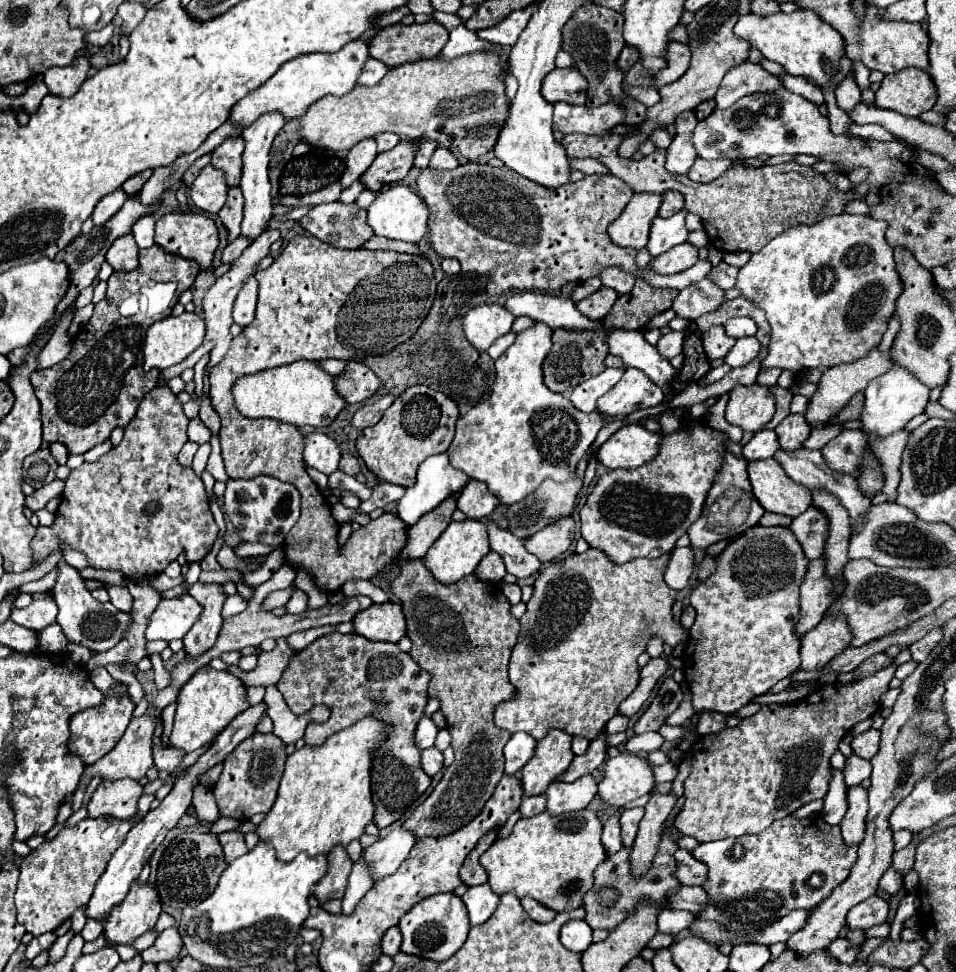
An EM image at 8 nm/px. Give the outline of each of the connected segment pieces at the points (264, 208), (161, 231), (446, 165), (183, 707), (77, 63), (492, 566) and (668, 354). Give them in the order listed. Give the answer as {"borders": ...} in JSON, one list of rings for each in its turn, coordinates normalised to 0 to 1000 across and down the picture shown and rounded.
{"borders":[[[[280,116],[274,118],[270,124],[266,124],[266,129],[262,129],[255,137],[253,143],[257,147],[255,153],[255,176],[253,176],[253,186],[251,186],[251,194],[255,199],[255,227],[253,227],[253,244],[266,248],[270,246],[270,242],[278,236],[280,227],[285,225],[285,203],[282,203],[282,186],[280,186],[280,157],[282,157],[282,149],[289,141],[289,137],[297,131],[297,122],[291,116]]],[[[176,219],[163,227],[161,248],[172,258],[199,264],[218,277],[228,254],[228,236],[211,219]]],[[[456,151],[454,159],[450,162],[450,174],[460,174],[460,176],[471,176],[471,174],[477,174],[481,168],[479,164],[473,159],[471,153],[464,153],[464,151]]],[[[211,686],[201,694],[201,699],[190,707],[186,719],[186,729],[182,738],[182,750],[178,756],[178,766],[190,771],[192,775],[201,775],[215,764],[220,764],[228,754],[236,750],[236,746],[255,729],[262,727],[257,719],[255,703],[238,690],[226,690],[222,686]]],[[[84,57],[71,69],[52,69],[46,75],[46,85],[52,94],[52,98],[75,100],[82,94],[82,90],[86,87],[86,83],[90,81],[92,71],[94,71],[92,61],[88,57]]],[[[513,567],[498,583],[498,594],[502,598],[508,598],[508,600],[521,600],[521,598],[525,598],[527,592],[529,592],[527,577],[517,567]]],[[[701,341],[701,343],[690,347],[686,357],[697,369],[703,369],[703,367],[713,363],[713,353],[715,353],[715,343],[713,341]]]]}

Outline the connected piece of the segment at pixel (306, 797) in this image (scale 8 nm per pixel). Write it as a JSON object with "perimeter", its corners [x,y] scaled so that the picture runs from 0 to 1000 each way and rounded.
{"perimeter":[[[381,738],[368,748],[349,754],[339,766],[320,766],[301,779],[291,822],[268,853],[272,865],[278,865],[289,873],[293,886],[301,888],[314,876],[320,876],[322,880],[343,880],[351,869],[362,871],[366,865],[377,863],[381,851],[391,838],[387,818],[387,781],[393,769],[402,762],[404,752],[404,744]]]}

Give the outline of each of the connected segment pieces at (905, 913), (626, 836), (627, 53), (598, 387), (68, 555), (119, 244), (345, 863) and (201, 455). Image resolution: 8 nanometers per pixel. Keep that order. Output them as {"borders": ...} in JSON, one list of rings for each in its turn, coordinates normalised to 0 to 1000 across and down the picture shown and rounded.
{"borders":[[[[947,921],[940,929],[936,944],[932,951],[930,965],[934,968],[941,967],[941,960],[946,956],[946,949],[951,943],[958,941],[963,931],[962,925],[955,921]]],[[[653,832],[649,836],[649,853],[651,853],[651,867],[653,871],[659,871],[663,867],[663,861],[667,857],[667,847],[674,838],[674,832]]],[[[655,46],[655,48],[651,50],[649,59],[646,59],[646,71],[655,75],[655,73],[657,73],[657,71],[659,71],[663,65],[667,65],[667,52]]],[[[634,380],[632,384],[611,392],[605,396],[605,400],[600,400],[596,404],[596,413],[603,421],[607,421],[609,425],[617,425],[623,421],[623,413],[638,400],[644,396],[644,392],[653,386],[653,380]]],[[[69,559],[64,560],[66,566],[66,574],[72,581],[79,583],[79,585],[88,585],[95,583],[90,572],[82,567],[75,566]]],[[[138,240],[123,244],[111,260],[111,269],[119,279],[138,279],[144,273],[144,252]]],[[[351,871],[343,880],[341,902],[337,902],[337,906],[333,906],[333,910],[328,913],[328,923],[333,925],[335,933],[345,925],[360,923],[360,915],[362,915],[362,906],[364,906],[366,896],[368,896],[368,886],[366,886],[362,873]]],[[[209,458],[209,462],[203,468],[203,476],[201,476],[201,483],[205,489],[211,489],[215,474],[218,474],[218,468],[220,468],[220,458]]]]}

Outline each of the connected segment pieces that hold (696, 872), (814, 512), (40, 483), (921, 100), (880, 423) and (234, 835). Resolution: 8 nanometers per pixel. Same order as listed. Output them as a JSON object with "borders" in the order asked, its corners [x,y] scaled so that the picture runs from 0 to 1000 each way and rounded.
{"borders":[[[[709,873],[709,878],[705,878],[705,884],[707,884],[705,900],[713,910],[734,910],[738,906],[738,890],[728,886],[722,876]]],[[[845,522],[837,532],[833,532],[828,536],[826,546],[837,557],[839,565],[841,565],[841,573],[845,577],[851,577],[851,575],[856,575],[860,571],[866,540],[864,540],[864,532],[856,524]]],[[[42,462],[25,472],[25,495],[36,503],[42,503],[59,493],[61,476],[52,462]]],[[[946,71],[927,77],[923,90],[916,94],[916,108],[921,112],[937,114],[946,120],[960,120],[973,114],[979,106],[979,90],[969,73]]],[[[935,373],[929,384],[910,392],[910,396],[904,402],[904,419],[897,429],[897,433],[902,435],[902,443],[908,450],[929,450],[929,448],[946,441],[946,437],[954,429],[958,429],[960,425],[967,423],[967,419],[971,415],[971,404],[973,404],[973,400],[969,396],[964,396],[954,384],[944,380],[939,373]]],[[[249,855],[232,857],[232,859],[228,859],[228,865],[230,865],[232,873],[234,873],[234,880],[236,880],[236,886],[238,888],[243,888],[245,884],[253,882],[259,876],[259,871],[255,867],[255,859],[249,857]]]]}

